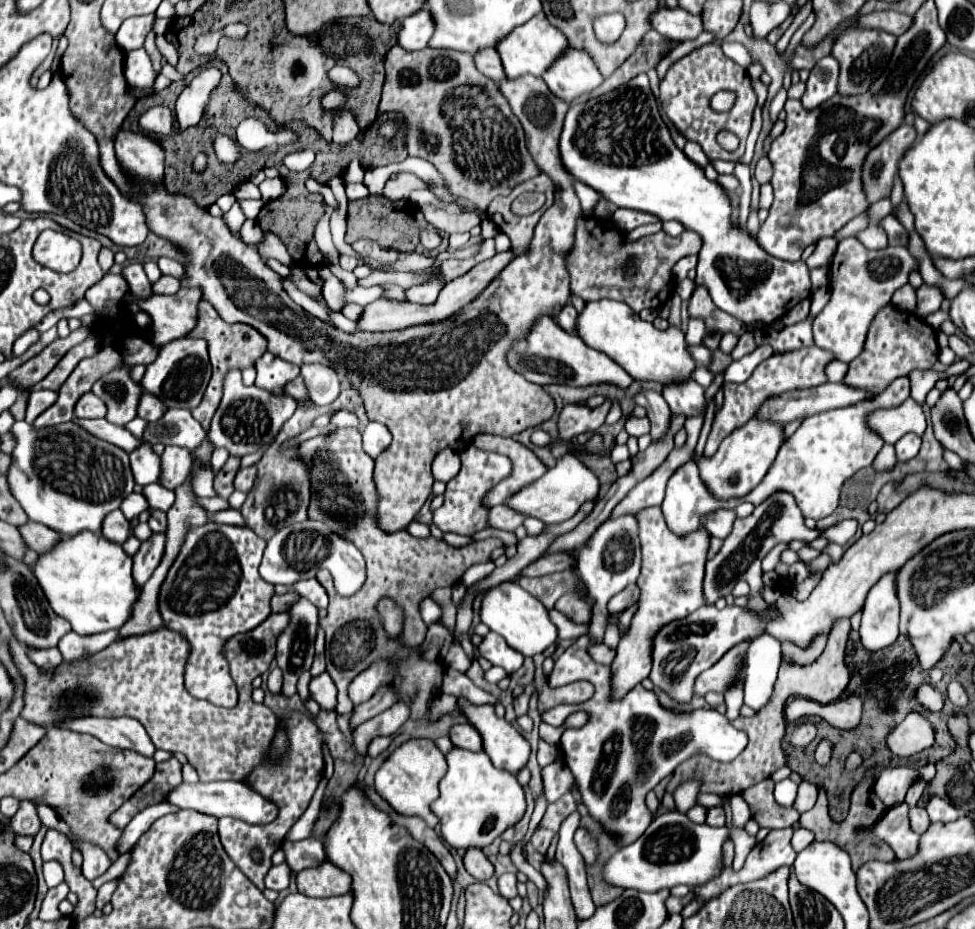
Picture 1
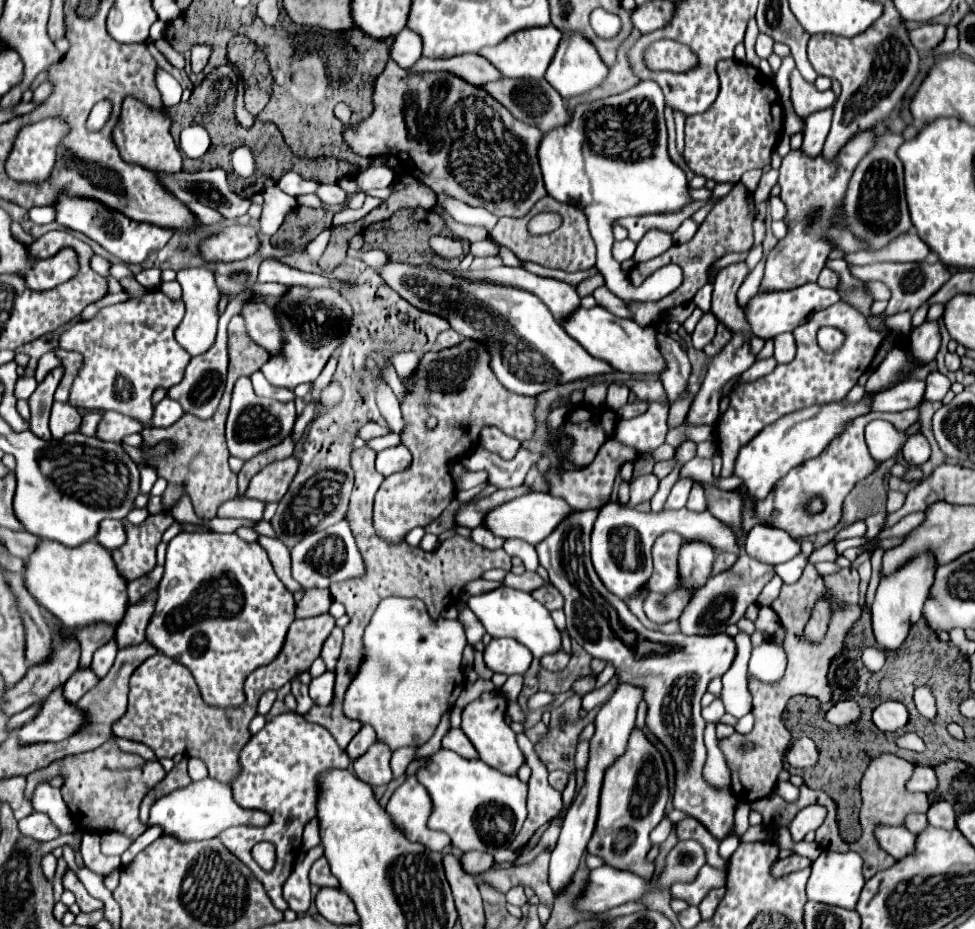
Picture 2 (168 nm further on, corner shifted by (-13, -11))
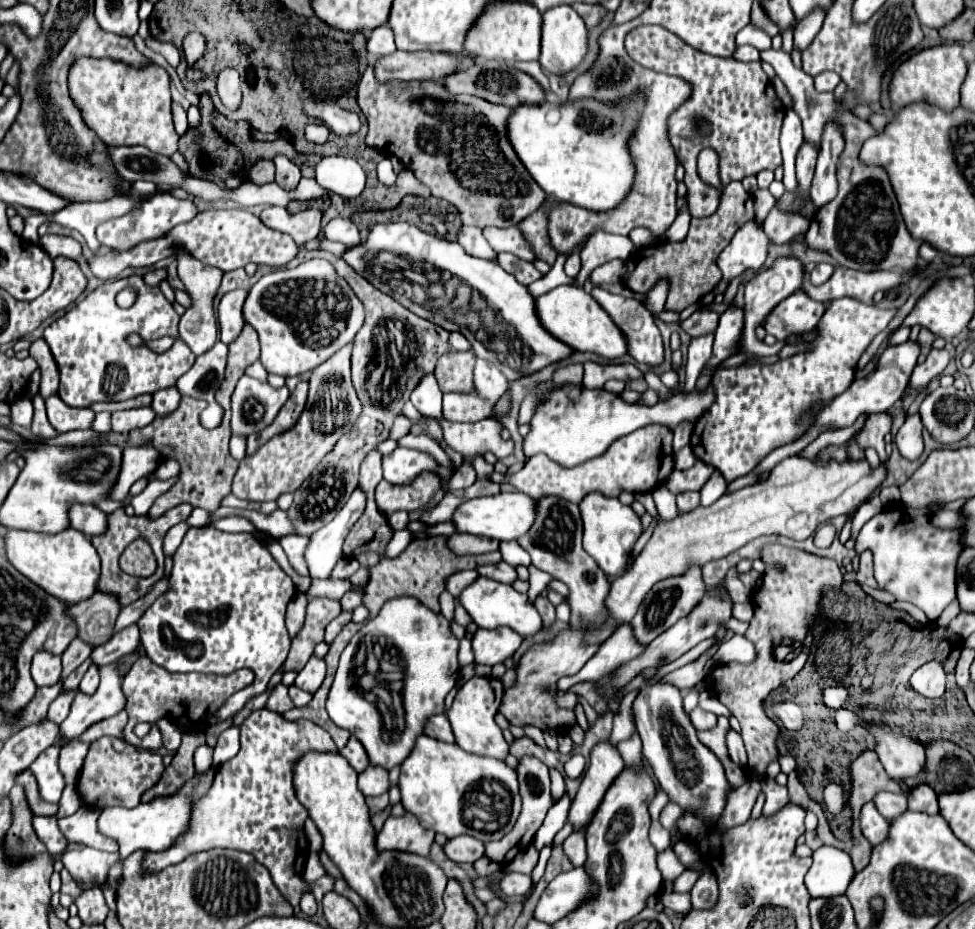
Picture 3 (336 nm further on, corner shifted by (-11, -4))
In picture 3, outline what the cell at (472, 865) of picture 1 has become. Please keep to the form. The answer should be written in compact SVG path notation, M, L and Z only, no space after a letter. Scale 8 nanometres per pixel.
M462 835L450 839L444 845L444 851L456 863L474 863L484 855L484 843L470 835Z

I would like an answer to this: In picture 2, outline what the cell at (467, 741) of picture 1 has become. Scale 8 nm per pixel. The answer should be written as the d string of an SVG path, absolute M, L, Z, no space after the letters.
M450 728L446 732L446 736L442 738L442 748L446 750L452 750L456 754L460 754L462 758L478 758L474 746L470 744L470 740L466 738L466 734L460 730L460 728Z

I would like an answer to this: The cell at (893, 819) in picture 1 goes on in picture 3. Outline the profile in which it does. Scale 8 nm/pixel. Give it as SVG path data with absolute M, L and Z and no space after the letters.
M866 803L862 807L862 817L860 817L860 825L862 825L862 833L864 837L872 843L872 845L880 845L882 841L888 839L888 831L890 831L890 821L886 821L874 803Z

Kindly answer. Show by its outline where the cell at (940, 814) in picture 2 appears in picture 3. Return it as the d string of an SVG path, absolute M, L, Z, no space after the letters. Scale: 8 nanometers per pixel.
M918 785L912 789L912 795L908 797L910 811L920 811L926 815L938 815L938 793L930 789L928 785Z

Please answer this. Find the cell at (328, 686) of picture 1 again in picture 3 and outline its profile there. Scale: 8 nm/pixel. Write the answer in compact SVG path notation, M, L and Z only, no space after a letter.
M312 657L312 659L306 663L306 667L298 673L298 677L296 677L294 683L296 683L300 689L308 691L308 693L316 693L318 687L322 685L322 681L324 681L324 675L326 675L326 663L324 663L322 659Z

